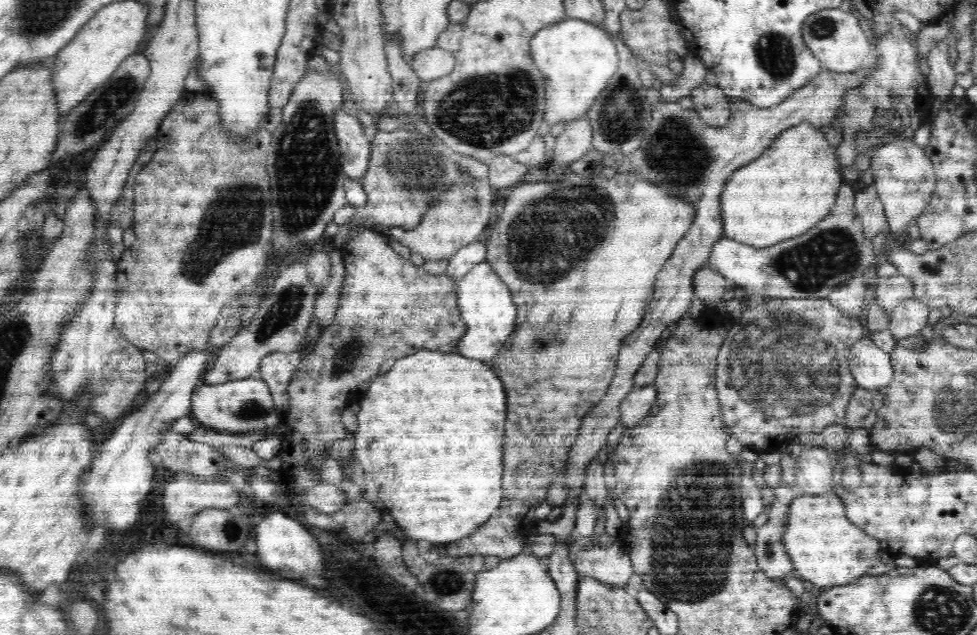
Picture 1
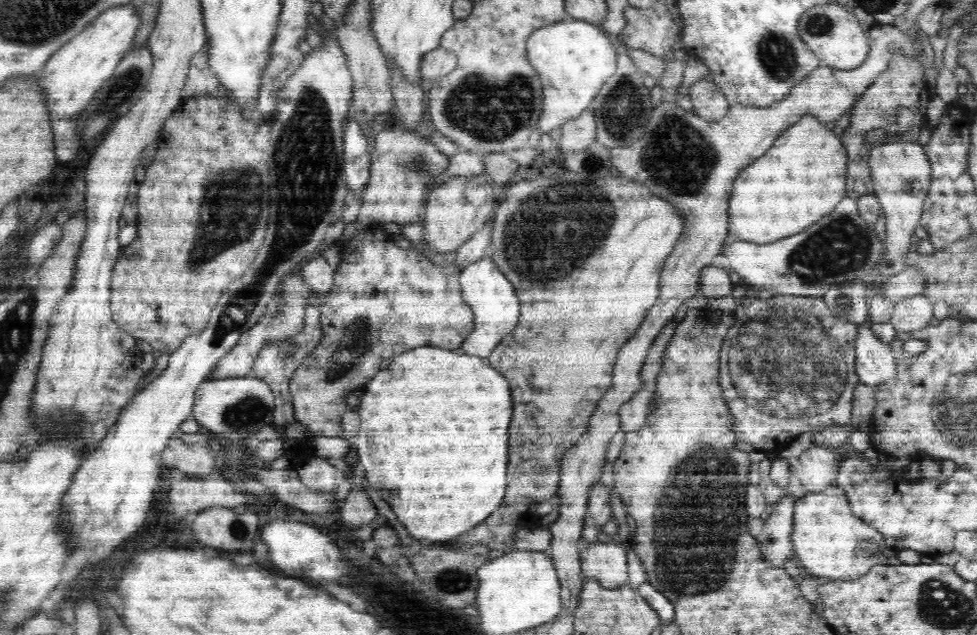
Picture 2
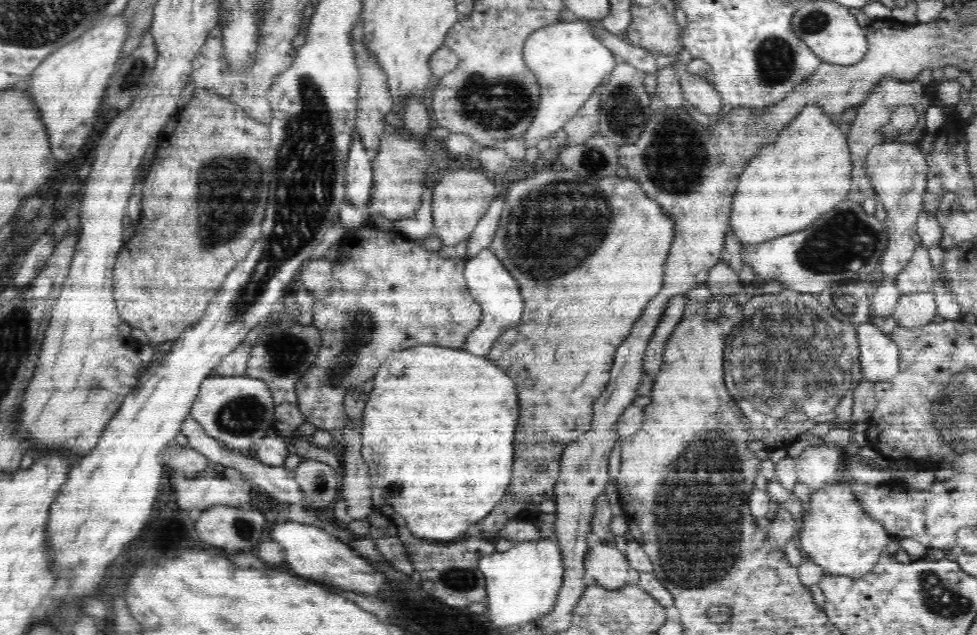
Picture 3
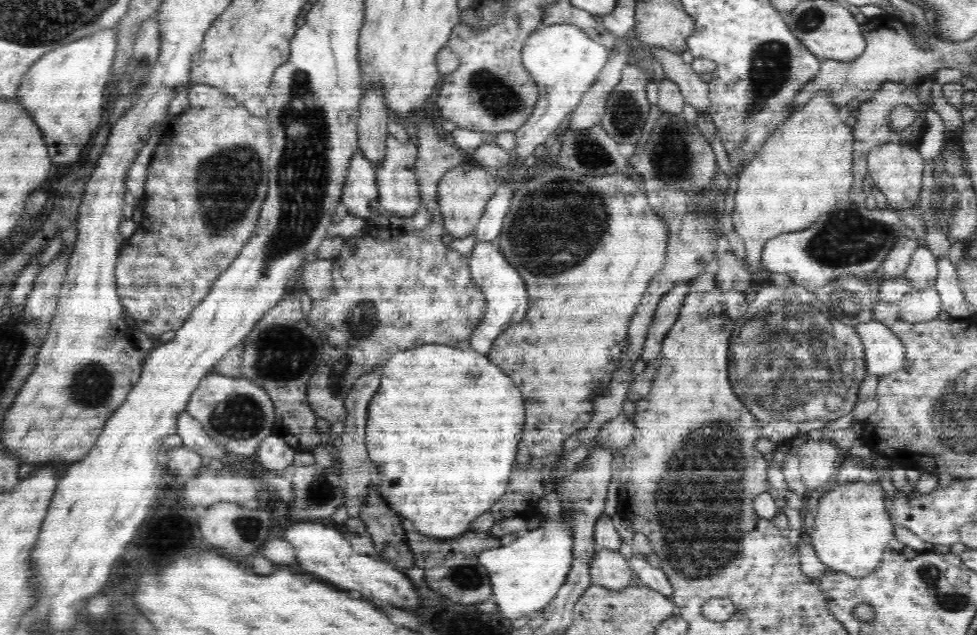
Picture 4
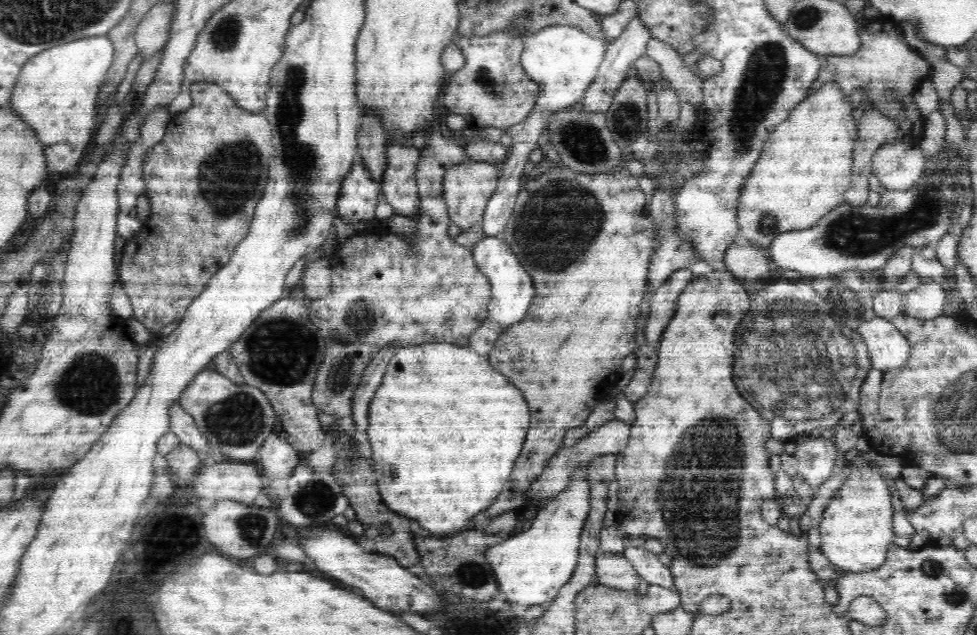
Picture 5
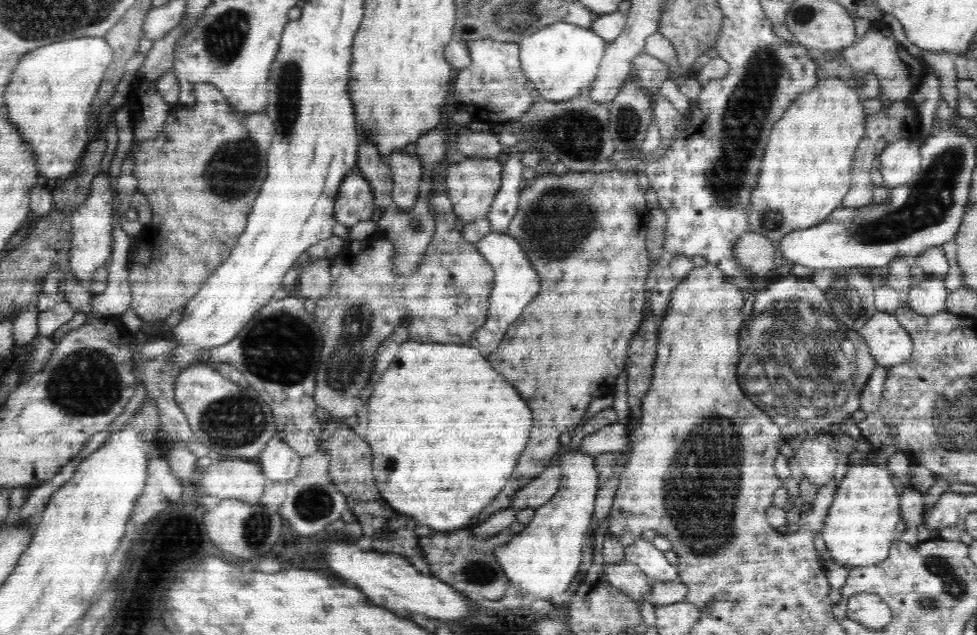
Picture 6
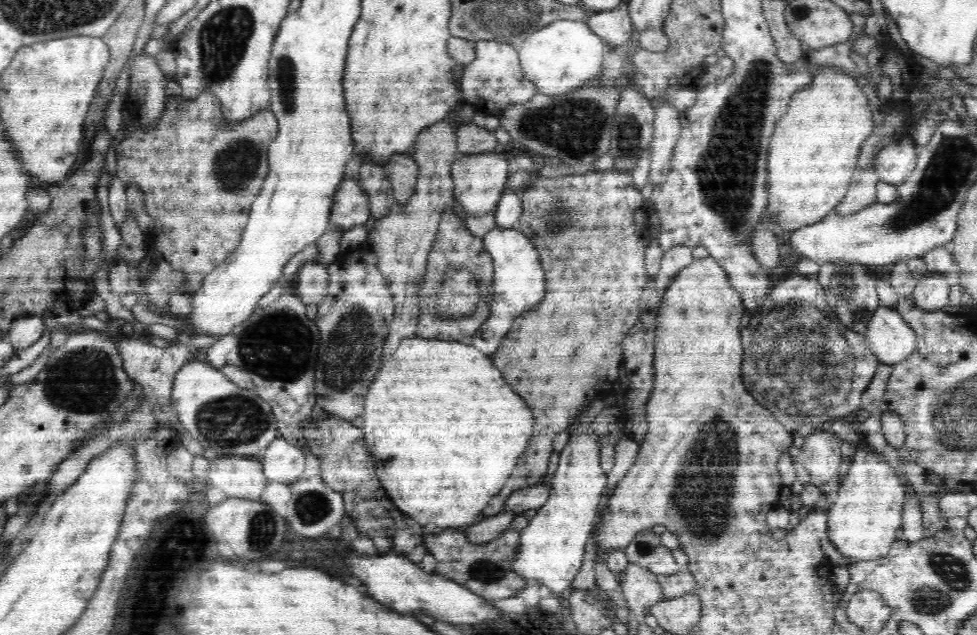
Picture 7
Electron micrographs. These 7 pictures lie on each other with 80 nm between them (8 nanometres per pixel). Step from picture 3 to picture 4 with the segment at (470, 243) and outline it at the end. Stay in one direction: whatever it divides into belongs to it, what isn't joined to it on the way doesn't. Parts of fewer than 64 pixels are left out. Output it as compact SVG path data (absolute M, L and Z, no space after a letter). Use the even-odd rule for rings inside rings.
M501 182L475 228L477 242L493 242L503 227L516 184Z

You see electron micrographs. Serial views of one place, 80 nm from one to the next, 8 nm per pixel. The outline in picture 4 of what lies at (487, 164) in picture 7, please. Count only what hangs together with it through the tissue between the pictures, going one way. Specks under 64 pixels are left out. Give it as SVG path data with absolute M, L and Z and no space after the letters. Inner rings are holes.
M475 163L458 165L444 174L437 186L437 201L446 234L453 239L473 234L499 184L493 171Z

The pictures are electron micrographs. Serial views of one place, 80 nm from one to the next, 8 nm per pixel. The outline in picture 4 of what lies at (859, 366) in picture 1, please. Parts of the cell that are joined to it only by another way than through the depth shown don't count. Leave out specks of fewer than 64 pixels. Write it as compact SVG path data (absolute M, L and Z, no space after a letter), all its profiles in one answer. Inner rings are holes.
M873 318L854 328L862 340L867 375L886 377L902 369L906 348L891 328Z

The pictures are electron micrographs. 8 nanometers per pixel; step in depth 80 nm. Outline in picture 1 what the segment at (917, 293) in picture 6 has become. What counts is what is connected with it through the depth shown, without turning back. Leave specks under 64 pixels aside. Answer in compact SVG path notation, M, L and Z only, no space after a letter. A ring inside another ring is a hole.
M915 298L906 299L890 314L890 335L897 342L903 339L920 338L929 329L930 308Z

